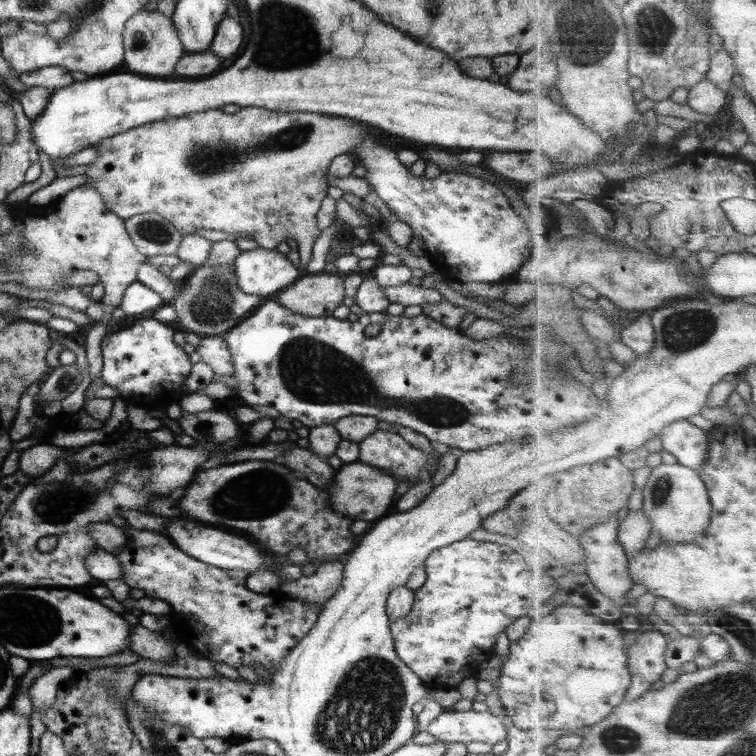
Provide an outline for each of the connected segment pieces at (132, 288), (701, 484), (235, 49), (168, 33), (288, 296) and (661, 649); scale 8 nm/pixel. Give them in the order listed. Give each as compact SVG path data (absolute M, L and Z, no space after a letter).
M133 282L125 288L121 303L118 305L126 315L142 314L146 310L156 310L166 302L155 290L141 282Z
M665 464L656 467L649 478L644 490L643 511L653 522L653 531L661 535L663 543L692 543L704 537L713 523L715 511L710 494L710 488L702 474L694 468L684 464Z
M227 15L219 22L209 50L216 57L224 60L238 54L240 48L242 48L242 42L244 42L244 30L239 19L234 19Z
M140 10L123 26L123 62L131 72L145 77L167 79L176 75L176 65L185 54L184 45L171 17L158 11Z
M320 273L314 276L304 276L291 284L287 289L280 291L278 302L292 310L296 314L304 316L333 316L332 313L338 306L342 305L342 300L346 297L344 293L344 280L337 275L330 273Z
M658 630L642 631L634 645L630 645L630 664L633 669L633 687L626 700L632 702L652 691L670 668L667 661L668 638Z

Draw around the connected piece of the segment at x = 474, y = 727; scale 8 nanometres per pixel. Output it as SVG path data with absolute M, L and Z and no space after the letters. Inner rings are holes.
M440 710L427 726L427 732L436 740L448 742L486 742L496 744L507 740L508 724L490 711Z

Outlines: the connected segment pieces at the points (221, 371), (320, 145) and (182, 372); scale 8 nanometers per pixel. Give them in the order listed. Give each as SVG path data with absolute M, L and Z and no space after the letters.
M201 336L201 343L195 351L202 357L202 362L209 364L215 374L233 376L232 355L226 341L220 336Z
M243 107L239 112L226 114L221 109L212 109L202 112L194 112L184 116L157 120L144 126L131 128L126 132L118 133L110 138L101 140L94 147L99 148L99 157L88 164L89 167L84 175L87 176L86 186L94 187L102 195L102 200L110 212L120 216L124 220L131 216L154 212L170 220L170 222L184 235L195 233L196 230L205 228L208 230L220 230L226 234L243 236L255 240L257 248L274 250L280 242L289 238L298 243L298 252L301 258L301 267L306 268L312 258L312 246L318 234L317 214L321 208L322 199L327 197L329 184L325 174L329 170L330 163L339 154L350 153L357 144L372 136L372 130L366 124L346 117L323 115L314 112L280 112L271 111L267 108Z
M152 317L140 320L132 326L112 332L112 334L106 334L101 342L101 355L103 356L102 382L116 388L120 399L146 410L166 411L168 406L174 403L180 404L182 399L181 388L184 386L193 364L190 361L189 354L174 342L174 330L170 325Z

